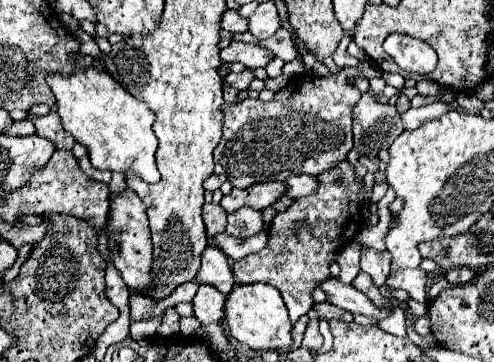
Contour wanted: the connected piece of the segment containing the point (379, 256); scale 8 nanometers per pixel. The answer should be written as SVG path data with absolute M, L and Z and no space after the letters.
M363 247L361 251L361 271L371 275L373 283L377 287L385 285L385 279L391 270L391 255L388 251L375 253L369 247Z

